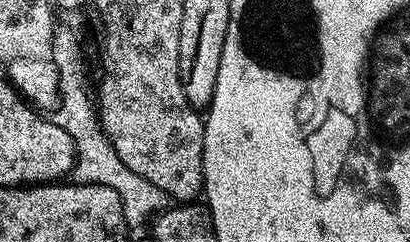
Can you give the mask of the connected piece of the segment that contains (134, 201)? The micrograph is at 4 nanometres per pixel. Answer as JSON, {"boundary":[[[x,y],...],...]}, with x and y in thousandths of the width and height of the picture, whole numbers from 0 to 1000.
{"boundary":[[[146,91],[137,99],[129,161],[127,248],[144,293],[144,438],[139,446],[139,504],[168,550],[183,591],[183,682],[178,740],[188,756],[234,756],[285,798],[300,851],[300,893],[315,930],[349,921],[371,897],[405,872],[412,855],[410,793],[383,781],[373,748],[354,748],[354,731],[334,731],[324,698],[315,698],[285,649],[271,587],[251,554],[237,479],[227,409],[212,397],[212,368],[202,351],[202,310],[193,298],[193,169],[173,107]]]}

